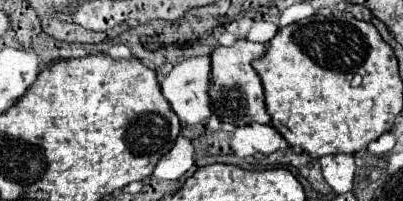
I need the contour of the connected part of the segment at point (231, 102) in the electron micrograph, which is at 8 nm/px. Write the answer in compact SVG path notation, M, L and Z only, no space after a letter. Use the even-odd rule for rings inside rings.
M239 39L231 47L217 47L211 55L211 77L209 77L209 99L211 111L223 123L271 123L271 117L265 109L265 95L261 77L251 67L251 63L267 53L267 45L251 43L247 39Z

